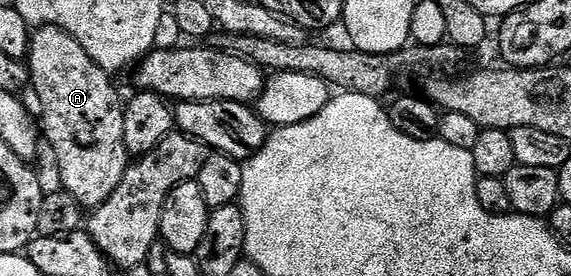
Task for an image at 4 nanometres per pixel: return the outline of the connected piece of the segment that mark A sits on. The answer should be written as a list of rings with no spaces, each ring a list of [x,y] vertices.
[[[40,27],[31,36],[31,54],[25,60],[31,69],[31,87],[39,98],[41,116],[41,135],[44,140],[51,142],[55,150],[55,163],[59,166],[59,179],[62,190],[69,192],[84,209],[100,207],[113,189],[121,185],[125,177],[125,169],[129,162],[127,146],[125,145],[124,100],[119,100],[119,91],[111,84],[112,76],[102,71],[81,49],[81,45],[65,29],[60,27]]]

